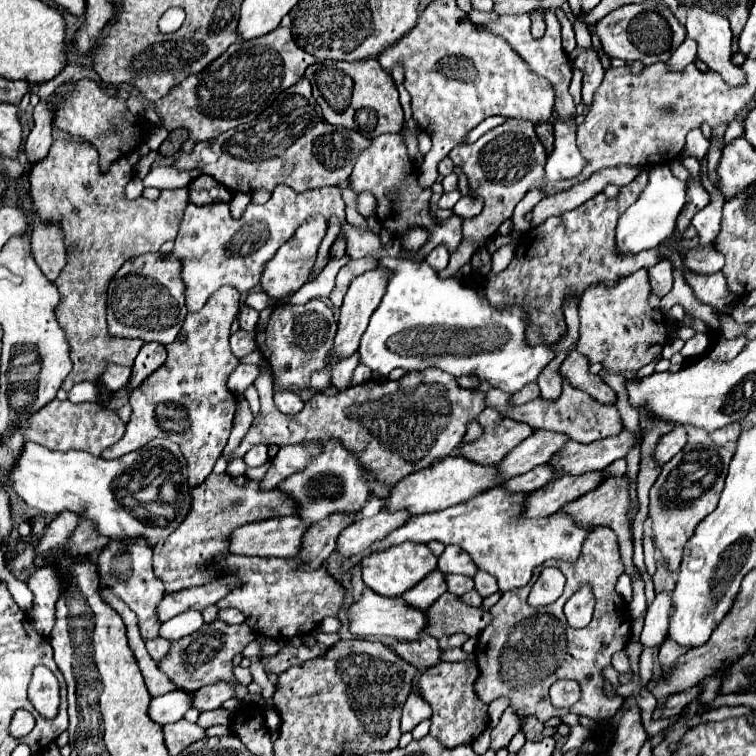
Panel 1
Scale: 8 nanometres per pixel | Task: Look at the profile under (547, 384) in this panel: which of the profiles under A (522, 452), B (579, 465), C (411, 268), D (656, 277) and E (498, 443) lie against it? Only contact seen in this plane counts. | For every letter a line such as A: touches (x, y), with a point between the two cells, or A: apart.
A: apart
B: apart
C: touches (544, 367)
D: apart
E: apart

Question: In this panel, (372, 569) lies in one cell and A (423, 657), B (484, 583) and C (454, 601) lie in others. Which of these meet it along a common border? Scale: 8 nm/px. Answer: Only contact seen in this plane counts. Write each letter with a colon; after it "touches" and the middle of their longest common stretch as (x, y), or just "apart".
A: apart
B: apart
C: apart

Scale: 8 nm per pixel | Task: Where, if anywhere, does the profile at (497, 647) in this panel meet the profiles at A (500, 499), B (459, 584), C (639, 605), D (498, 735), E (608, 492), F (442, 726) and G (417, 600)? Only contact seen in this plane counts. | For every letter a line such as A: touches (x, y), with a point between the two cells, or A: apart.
A: touches (578, 556)
B: apart
C: touches (629, 611)
D: touches (515, 710)
E: touches (617, 542)
F: touches (475, 684)
G: apart

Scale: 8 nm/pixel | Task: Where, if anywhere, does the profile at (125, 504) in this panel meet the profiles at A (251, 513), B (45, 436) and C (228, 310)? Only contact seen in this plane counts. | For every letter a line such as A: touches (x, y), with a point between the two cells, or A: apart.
A: touches (183, 521)
B: touches (62, 451)
C: touches (147, 443)

